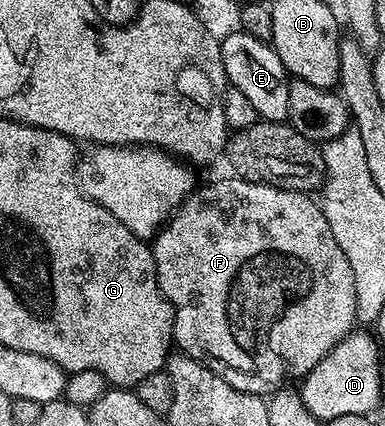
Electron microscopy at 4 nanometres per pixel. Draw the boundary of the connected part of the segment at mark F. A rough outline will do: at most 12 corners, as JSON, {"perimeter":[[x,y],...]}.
{"perimeter":[[227,175],[152,238],[174,339],[240,391],[355,328],[321,204]]}

